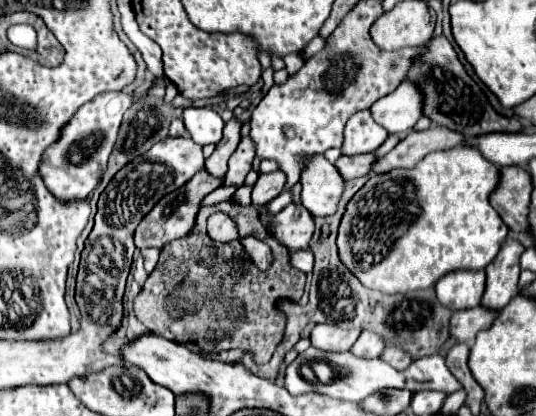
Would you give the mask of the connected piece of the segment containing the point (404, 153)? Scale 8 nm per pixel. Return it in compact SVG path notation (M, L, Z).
M430 127L426 131L410 131L386 157L374 161L374 173L386 173L396 167L414 167L430 151L452 149L460 145L464 137L446 127Z

